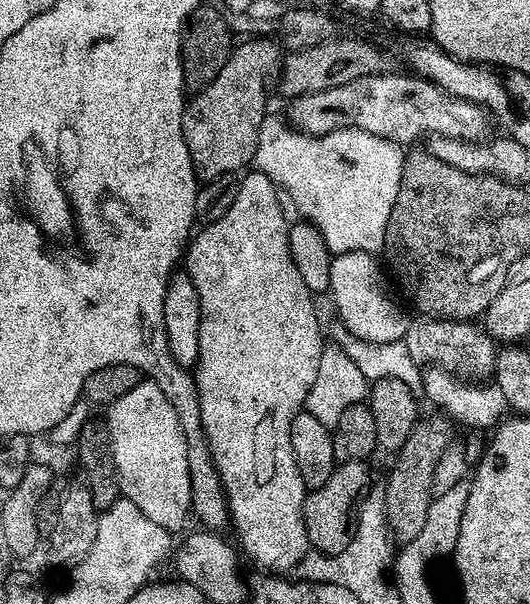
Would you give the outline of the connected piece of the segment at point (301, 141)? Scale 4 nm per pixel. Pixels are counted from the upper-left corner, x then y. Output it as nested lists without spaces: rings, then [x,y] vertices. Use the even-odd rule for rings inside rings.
[[[267,116],[267,118],[260,124],[260,136],[256,144],[256,152],[254,153],[253,165],[264,176],[270,178],[271,183],[279,191],[284,192],[288,197],[294,201],[294,206],[307,218],[309,225],[317,230],[320,236],[324,236],[324,244],[330,249],[331,255],[338,255],[346,252],[366,252],[370,250],[370,246],[378,246],[378,242],[382,242],[382,222],[386,222],[386,206],[390,206],[390,198],[396,198],[394,184],[382,184],[382,176],[374,176],[374,170],[366,170],[366,150],[383,150],[386,154],[389,153],[390,143],[386,138],[373,134],[372,132],[357,130],[355,128],[341,128],[339,130],[332,130],[327,134],[303,134],[301,130],[291,128],[285,121],[282,122],[274,116]],[[334,170],[338,170],[338,206],[334,206]],[[354,174],[358,174],[358,194],[354,194]]]

